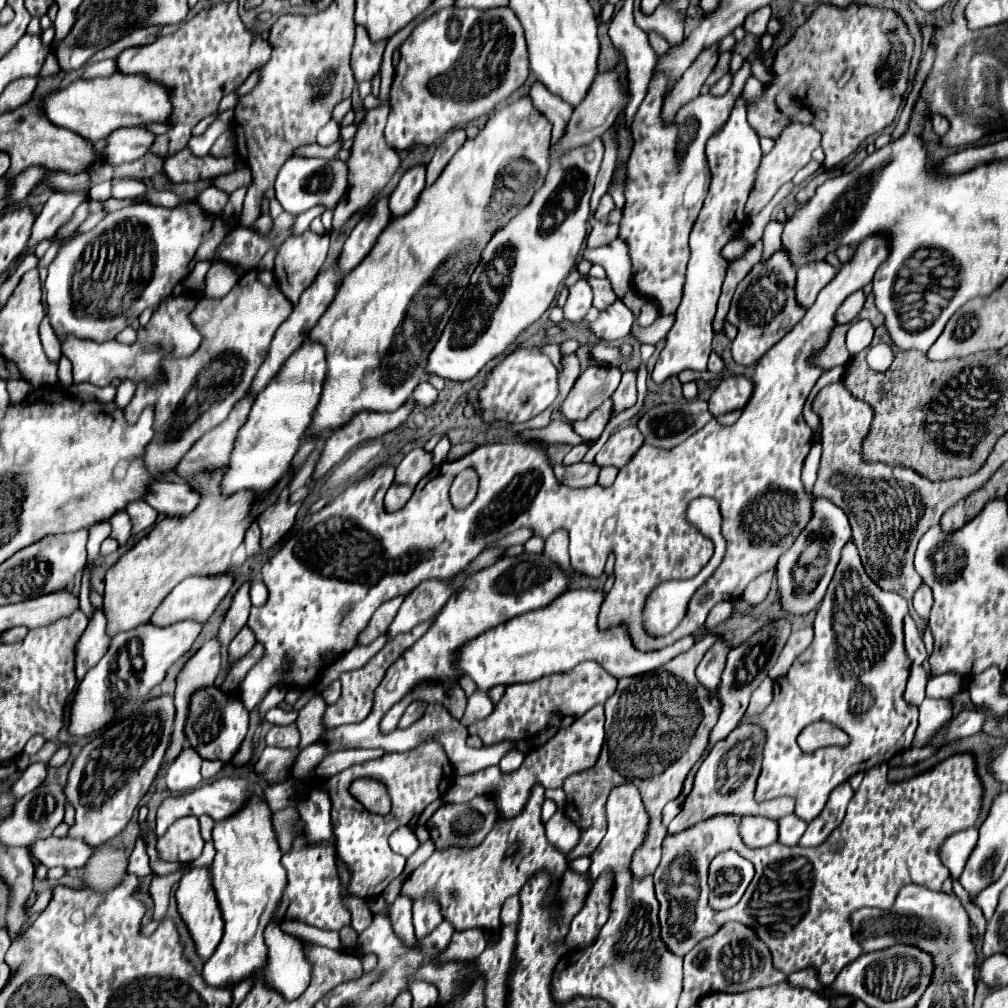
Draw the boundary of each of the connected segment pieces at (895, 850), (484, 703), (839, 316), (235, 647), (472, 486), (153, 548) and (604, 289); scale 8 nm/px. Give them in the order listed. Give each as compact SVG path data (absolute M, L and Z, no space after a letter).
M973 752L953 754L933 768L903 782L889 782L887 772L889 766L885 762L865 772L863 782L849 802L843 822L839 824L839 830L831 832L831 836L817 848L797 848L795 852L791 846L769 844L765 848L751 850L741 844L741 854L747 856L755 866L755 878L743 894L743 900L733 908L714 911L708 904L709 887L705 886L707 906L697 906L699 898L697 899L695 908L699 908L699 912L696 912L690 930L709 930L709 936L712 936L730 920L741 922L755 930L755 934L767 944L775 970L793 974L803 968L813 968L823 986L833 982L841 966L847 966L861 954L861 946L851 934L851 912L863 906L889 908L894 903L899 888L911 882L927 886L931 890L941 890L943 882L949 878L949 870L941 862L939 848L955 832L975 826L981 816L985 788L977 774L977 760Z
M473 694L467 700L467 710L465 710L465 716L461 718L461 724L473 724L477 720L483 720L491 712L493 712L493 702L489 700L489 696L487 698L477 698L477 694Z
M859 290L859 292L851 294L849 298L845 298L845 302L843 302L843 304L837 308L837 312L835 312L837 324L849 324L849 322L861 312L863 302L865 302L863 290Z
M243 626L241 632L229 644L229 664L233 664L237 658L241 658L245 652L249 652L253 644L255 644L253 632L249 630L249 626Z
M465 468L463 472L459 472L451 486L451 504L455 508L469 506L477 496L477 486L479 486L479 476L475 468Z
M217 472L213 478L205 478L201 486L191 486L203 496L193 514L181 520L165 518L107 570L103 612L107 616L109 638L149 622L153 610L161 604L161 598L181 580L189 576L221 574L229 568L233 552L243 542L251 520L261 514L261 506L257 510L253 508L251 492L237 492L231 496L217 494L221 474L223 472Z
M589 278L587 282L593 288L593 296L595 296L593 306L597 310L605 310L607 306L611 306L617 300L617 294L613 292L613 286L607 278L603 278L603 280L601 278Z

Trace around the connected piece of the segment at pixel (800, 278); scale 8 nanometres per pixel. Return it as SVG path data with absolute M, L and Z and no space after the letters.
M813 260L803 264L797 270L797 300L809 308L815 302L819 290L831 282L833 274L833 266L827 260Z

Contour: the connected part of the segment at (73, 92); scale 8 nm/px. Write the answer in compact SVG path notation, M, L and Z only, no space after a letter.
M113 74L107 78L79 78L75 80L69 88L65 90L57 90L55 94L51 94L45 100L45 110L47 110L47 118L57 124L63 126L91 142L99 142L101 138L109 136L113 130L119 128L147 128L151 124L157 122L167 122L169 114L173 112L173 102L171 102L171 92L161 84L155 82L153 78L149 78L147 74Z

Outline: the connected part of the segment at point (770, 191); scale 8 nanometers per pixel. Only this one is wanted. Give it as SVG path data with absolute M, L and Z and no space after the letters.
M791 124L789 128L785 128L779 138L775 138L775 146L769 154L765 154L759 162L759 168L755 172L755 184L753 184L753 190L749 194L749 200L747 200L747 206L745 206L745 214L751 218L755 214L759 214L767 204L769 200L775 196L775 192L785 184L789 182L799 168L803 168L809 160L811 160L811 152L821 144L821 134L811 128L811 126L803 126L803 124Z

